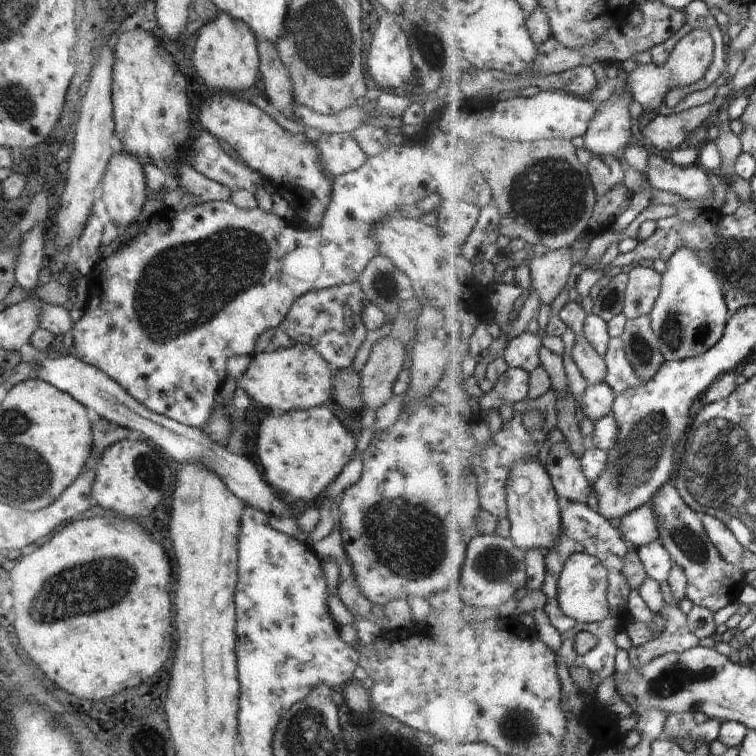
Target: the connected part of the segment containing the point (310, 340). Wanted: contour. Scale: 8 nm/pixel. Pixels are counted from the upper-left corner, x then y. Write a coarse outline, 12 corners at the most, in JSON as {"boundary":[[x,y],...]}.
{"boundary":[[357,281],[299,296],[276,349],[310,345],[351,370],[366,338]]}

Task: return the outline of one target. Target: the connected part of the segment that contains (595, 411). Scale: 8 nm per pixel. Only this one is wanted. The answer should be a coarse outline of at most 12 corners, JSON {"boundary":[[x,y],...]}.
{"boundary":[[589,384],[580,397],[594,423],[613,412],[618,395],[610,384]]}

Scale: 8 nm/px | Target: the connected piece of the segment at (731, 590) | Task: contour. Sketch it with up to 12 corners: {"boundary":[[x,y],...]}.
{"boundary":[[676,485],[651,502],[662,542],[688,574],[688,598],[714,612],[740,600],[728,562]]}

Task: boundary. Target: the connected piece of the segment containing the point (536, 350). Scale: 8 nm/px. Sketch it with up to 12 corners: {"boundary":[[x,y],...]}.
{"boundary":[[524,331],[509,342],[511,367],[530,373],[542,366],[544,335]]}

